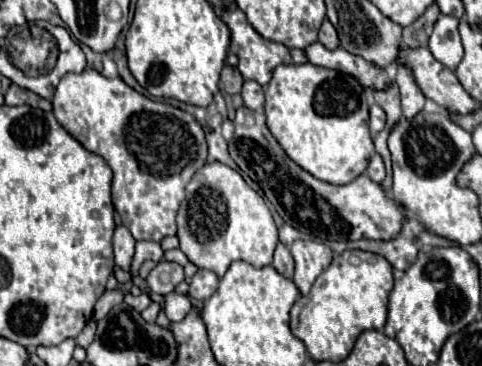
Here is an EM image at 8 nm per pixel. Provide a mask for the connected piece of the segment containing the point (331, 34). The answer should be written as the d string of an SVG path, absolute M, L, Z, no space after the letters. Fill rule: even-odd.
M325 18L323 24L321 24L321 30L319 30L319 42L325 44L325 48L337 48L339 46L339 38L337 38L337 32L333 28L333 24Z

